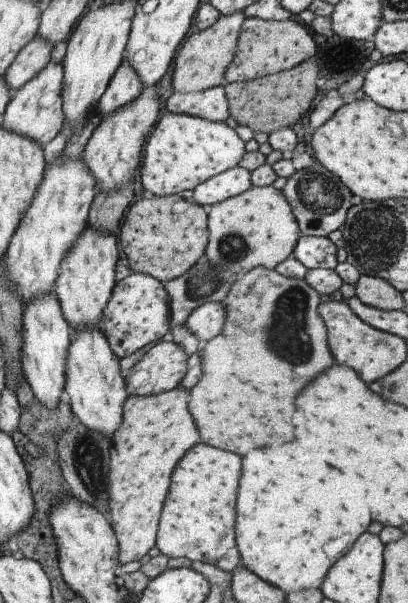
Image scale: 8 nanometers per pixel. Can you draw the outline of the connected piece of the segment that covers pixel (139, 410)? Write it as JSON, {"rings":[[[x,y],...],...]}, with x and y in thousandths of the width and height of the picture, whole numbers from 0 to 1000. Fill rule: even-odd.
{"rings":[[[439,642],[402,652],[387,652],[387,655],[370,655],[358,658],[338,658],[336,655],[314,657],[311,665],[301,672],[301,701],[284,711],[284,720],[272,726],[272,748],[270,748],[270,774],[265,783],[265,818],[270,818],[270,828],[265,828],[265,854],[275,854],[275,874],[284,879],[284,891],[294,899],[294,934],[316,934],[319,930],[343,929],[377,904],[382,904],[382,881],[387,881],[387,867],[392,867],[392,854],[397,854],[397,842],[417,809],[417,798],[422,798],[419,788],[426,781],[436,765],[451,758],[451,751],[471,741],[490,735],[490,721],[485,721],[485,711],[480,711],[480,701],[475,701],[475,692],[471,692],[466,680],[466,650],[458,645],[441,645]]]}

